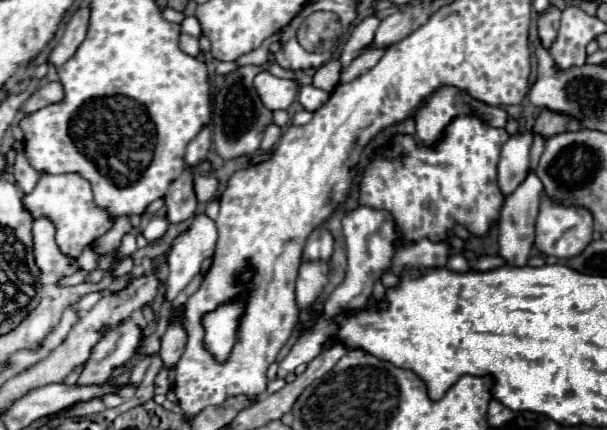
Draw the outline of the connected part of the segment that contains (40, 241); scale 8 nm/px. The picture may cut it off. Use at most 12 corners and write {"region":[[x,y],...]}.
{"region":[[49,219],[33,221],[33,255],[43,273],[73,275],[75,259],[61,255]]}

